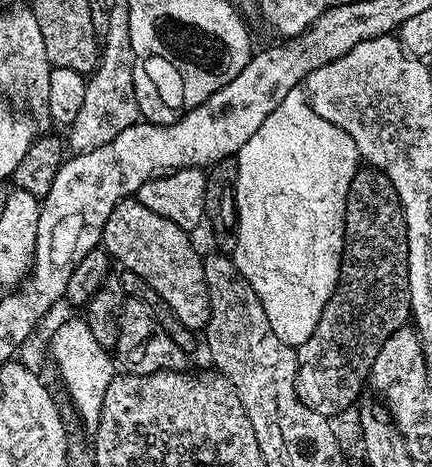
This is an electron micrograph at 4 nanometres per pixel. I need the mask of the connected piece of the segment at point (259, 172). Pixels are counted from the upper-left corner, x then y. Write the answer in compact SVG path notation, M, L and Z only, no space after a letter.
M268 128L256 130L238 152L236 174L236 223L238 241L232 253L238 272L264 306L280 342L297 346L312 338L316 322L338 284L346 233L346 199L352 178L360 170L356 142L343 128L336 130L336 152L270 152Z

